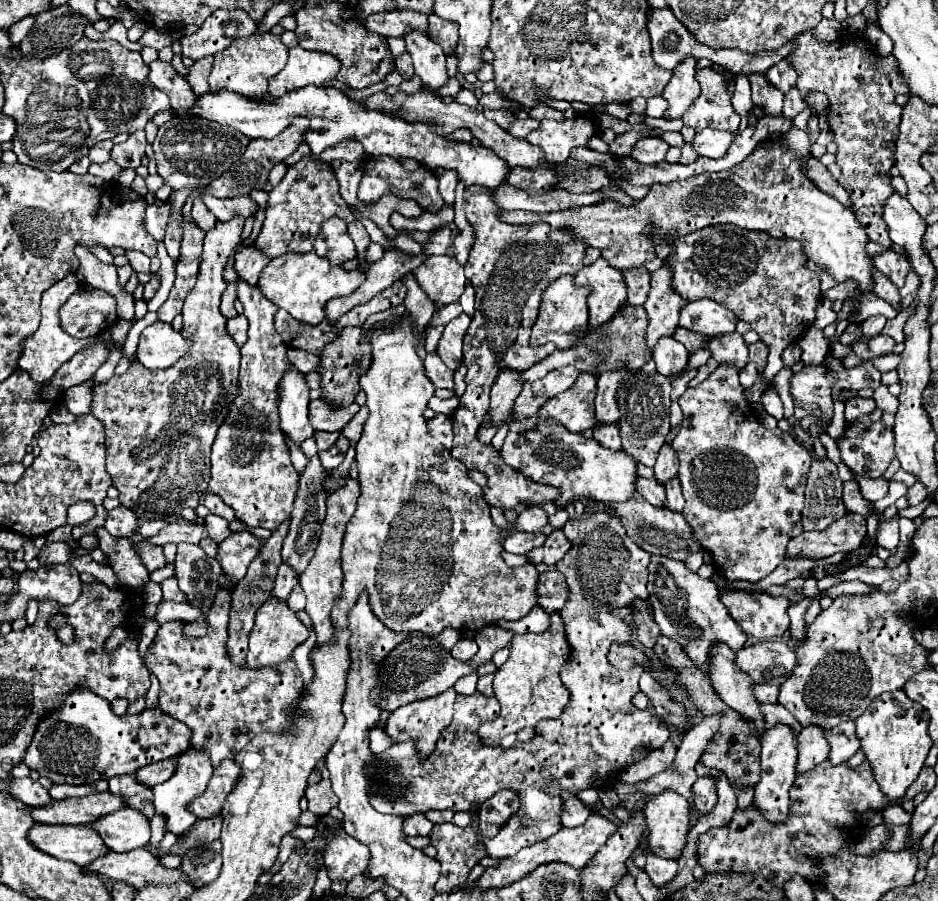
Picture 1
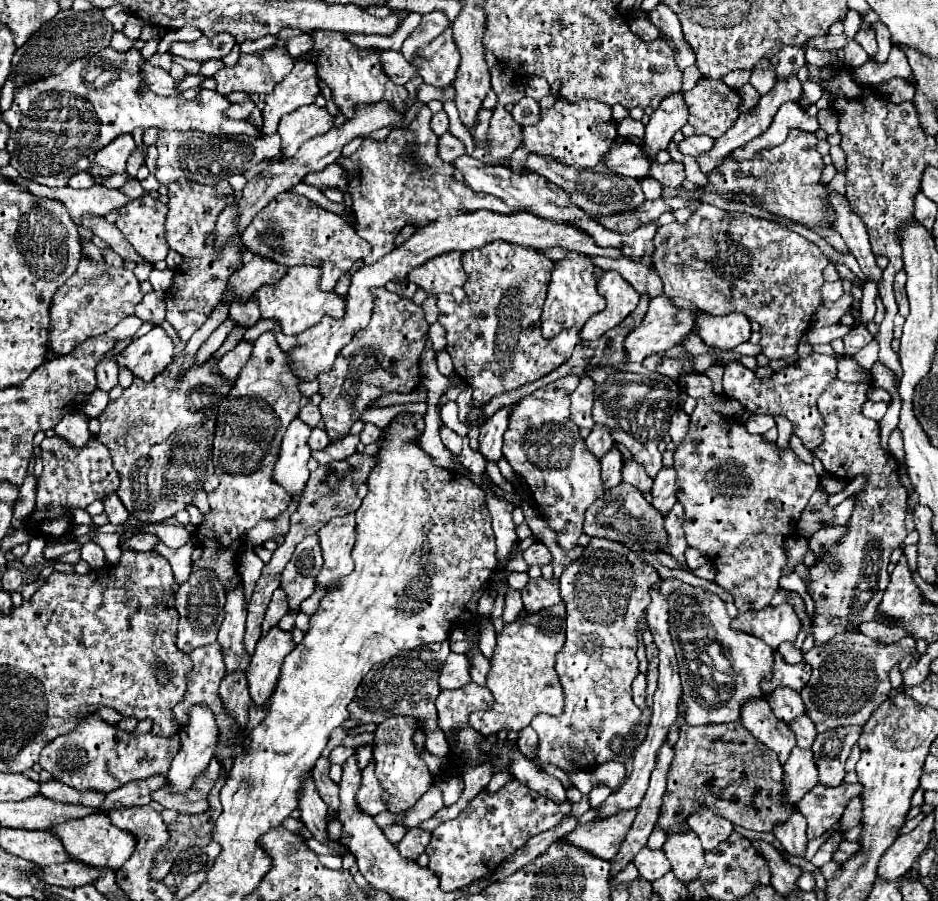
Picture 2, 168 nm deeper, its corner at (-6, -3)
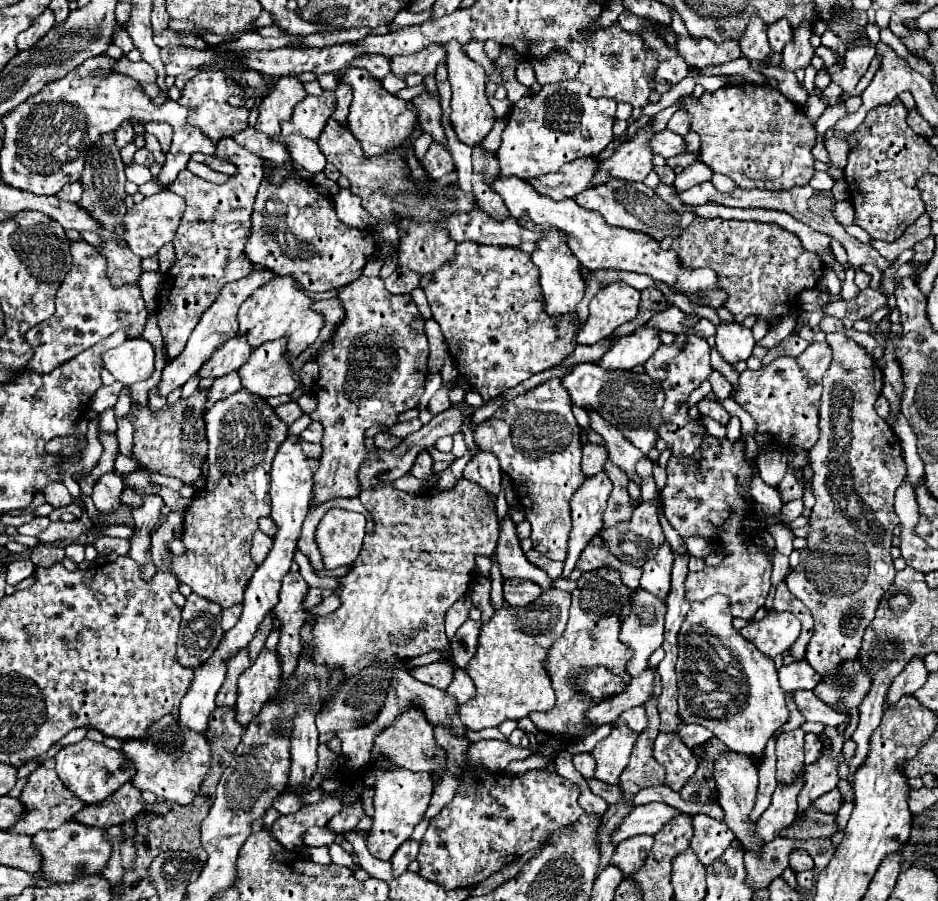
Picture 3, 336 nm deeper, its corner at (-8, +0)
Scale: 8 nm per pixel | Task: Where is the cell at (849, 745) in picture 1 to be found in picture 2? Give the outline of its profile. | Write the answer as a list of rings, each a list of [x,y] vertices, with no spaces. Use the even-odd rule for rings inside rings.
[[[839,727],[817,735],[813,743],[813,753],[821,783],[829,787],[837,787],[843,783],[843,767],[859,735],[861,727]]]

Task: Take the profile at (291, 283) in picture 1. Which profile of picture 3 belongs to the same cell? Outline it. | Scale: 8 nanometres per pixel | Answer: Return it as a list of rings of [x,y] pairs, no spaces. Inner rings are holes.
[[[275,276],[239,308],[239,336],[247,338],[251,350],[267,340],[287,338],[287,358],[295,360],[309,344],[317,340],[323,326],[323,316],[311,310],[311,302],[313,300],[299,290],[299,284],[291,276]]]

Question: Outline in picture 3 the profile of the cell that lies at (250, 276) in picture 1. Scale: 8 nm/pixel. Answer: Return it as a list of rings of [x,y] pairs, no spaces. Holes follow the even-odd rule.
[[[235,336],[213,354],[213,358],[199,370],[197,376],[199,378],[207,378],[207,376],[221,378],[233,370],[239,370],[245,364],[245,360],[249,358],[249,354],[251,354],[251,348],[245,342],[245,338]]]

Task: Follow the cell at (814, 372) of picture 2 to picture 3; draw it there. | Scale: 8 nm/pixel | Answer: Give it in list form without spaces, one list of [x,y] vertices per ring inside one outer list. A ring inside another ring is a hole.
[[[827,342],[809,344],[803,350],[803,354],[795,358],[781,356],[771,364],[763,366],[763,370],[745,370],[739,378],[739,392],[735,396],[735,402],[753,416],[757,424],[757,434],[771,436],[773,442],[781,444],[783,448],[797,446],[803,450],[811,450],[819,438],[821,378],[829,368],[829,364],[831,350]],[[783,394],[785,394],[785,410],[777,410],[781,406]]]

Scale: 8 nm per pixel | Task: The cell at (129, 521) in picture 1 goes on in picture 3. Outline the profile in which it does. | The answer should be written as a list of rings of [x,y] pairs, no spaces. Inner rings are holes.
[[[115,472],[103,474],[95,482],[93,494],[91,494],[97,510],[103,512],[103,514],[109,514],[109,512],[117,510],[121,506],[121,498],[119,498],[121,490],[123,490],[123,480],[121,480],[119,474],[115,474]]]

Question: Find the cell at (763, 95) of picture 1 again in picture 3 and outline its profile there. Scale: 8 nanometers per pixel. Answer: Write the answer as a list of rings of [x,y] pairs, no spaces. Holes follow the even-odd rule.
[[[757,16],[749,18],[749,28],[745,28],[745,34],[741,36],[739,44],[741,44],[743,56],[747,56],[749,60],[759,60],[763,64],[765,58],[771,58],[771,66],[781,64],[781,54],[771,50],[767,42],[767,26]]]

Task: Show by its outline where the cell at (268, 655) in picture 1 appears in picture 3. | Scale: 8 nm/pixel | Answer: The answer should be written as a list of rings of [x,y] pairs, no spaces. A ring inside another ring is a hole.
[[[261,650],[259,658],[251,668],[247,668],[237,684],[237,704],[235,704],[235,720],[245,728],[265,702],[277,694],[277,686],[281,684],[281,666],[277,652]]]

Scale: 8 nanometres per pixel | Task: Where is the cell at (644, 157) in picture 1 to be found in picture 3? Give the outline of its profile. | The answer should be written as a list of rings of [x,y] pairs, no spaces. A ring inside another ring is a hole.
[[[577,158],[577,162],[569,162],[557,174],[547,174],[545,178],[527,178],[527,182],[541,194],[563,200],[575,198],[579,192],[587,190],[593,174],[597,172],[597,162],[593,158]]]

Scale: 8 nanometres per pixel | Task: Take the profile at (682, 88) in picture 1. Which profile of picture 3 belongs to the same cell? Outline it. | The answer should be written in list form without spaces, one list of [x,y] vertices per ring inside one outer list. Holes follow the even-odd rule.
[[[647,124],[635,138],[621,144],[611,158],[601,162],[601,170],[597,172],[597,178],[593,178],[593,186],[601,186],[611,178],[643,182],[645,176],[653,170],[653,152],[649,150],[651,136],[653,132]]]

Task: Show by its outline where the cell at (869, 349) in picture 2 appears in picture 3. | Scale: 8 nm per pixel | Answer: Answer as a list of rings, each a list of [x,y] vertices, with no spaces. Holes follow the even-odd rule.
[[[841,332],[827,334],[827,344],[833,350],[833,360],[823,376],[823,398],[819,410],[821,438],[817,440],[813,450],[809,450],[811,466],[815,472],[811,486],[817,502],[809,514],[807,546],[801,550],[799,564],[785,580],[791,594],[797,596],[813,614],[815,634],[809,640],[805,660],[821,674],[821,678],[839,676],[841,664],[857,658],[857,650],[861,648],[861,636],[867,624],[873,620],[879,600],[893,584],[895,568],[889,550],[893,542],[893,528],[899,524],[899,518],[893,510],[893,498],[897,486],[903,482],[905,476],[901,444],[899,440],[895,440],[897,436],[887,424],[887,420],[879,418],[873,410],[873,404],[881,396],[883,388],[881,368],[865,348],[861,348],[857,342],[853,342]],[[825,552],[851,552],[851,556],[835,558],[833,554]]]

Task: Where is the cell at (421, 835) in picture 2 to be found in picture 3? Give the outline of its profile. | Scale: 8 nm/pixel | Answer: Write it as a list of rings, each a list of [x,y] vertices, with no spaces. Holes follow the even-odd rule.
[[[407,840],[407,842],[403,842],[403,846],[399,846],[399,850],[389,860],[395,878],[399,878],[407,870],[407,866],[415,860],[417,852],[419,852],[419,842],[415,842],[415,840]]]

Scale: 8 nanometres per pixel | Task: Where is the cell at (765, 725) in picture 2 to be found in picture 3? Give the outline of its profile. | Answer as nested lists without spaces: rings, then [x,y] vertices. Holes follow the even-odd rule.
[[[803,730],[777,736],[777,782],[791,784],[803,770]]]

